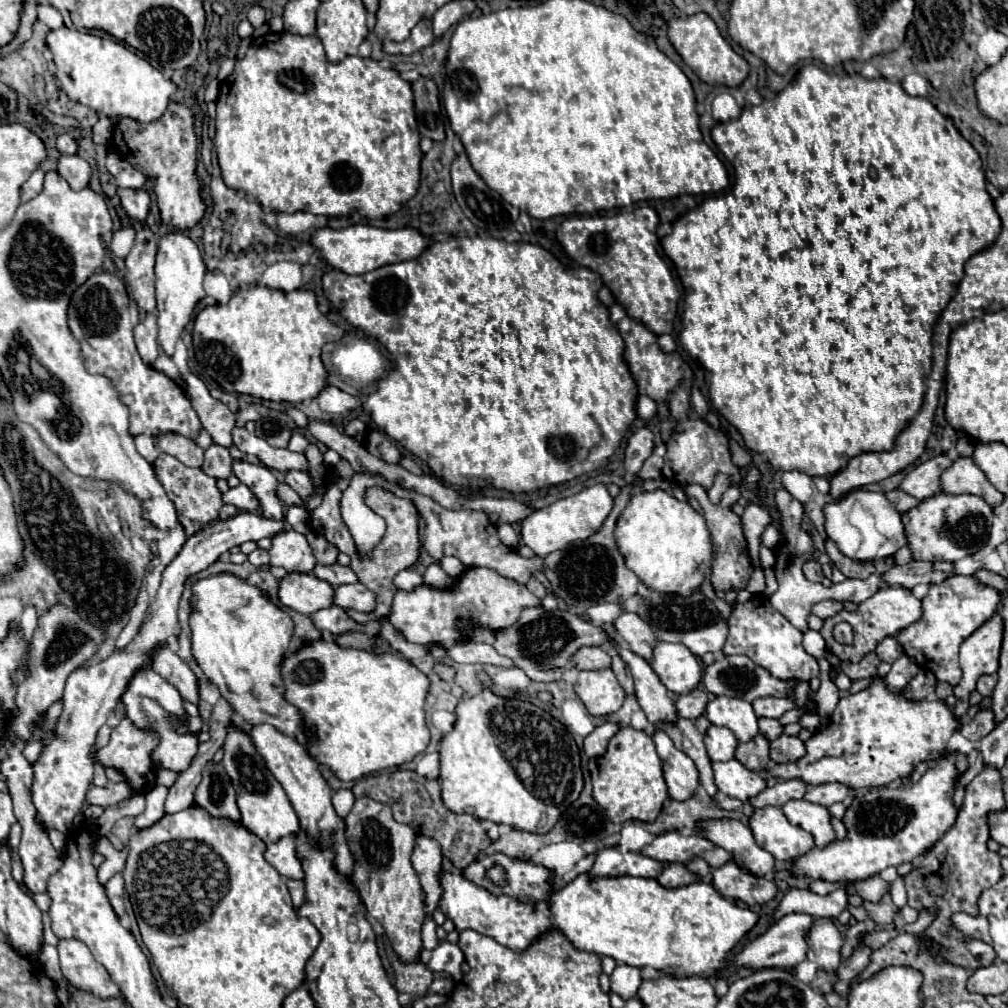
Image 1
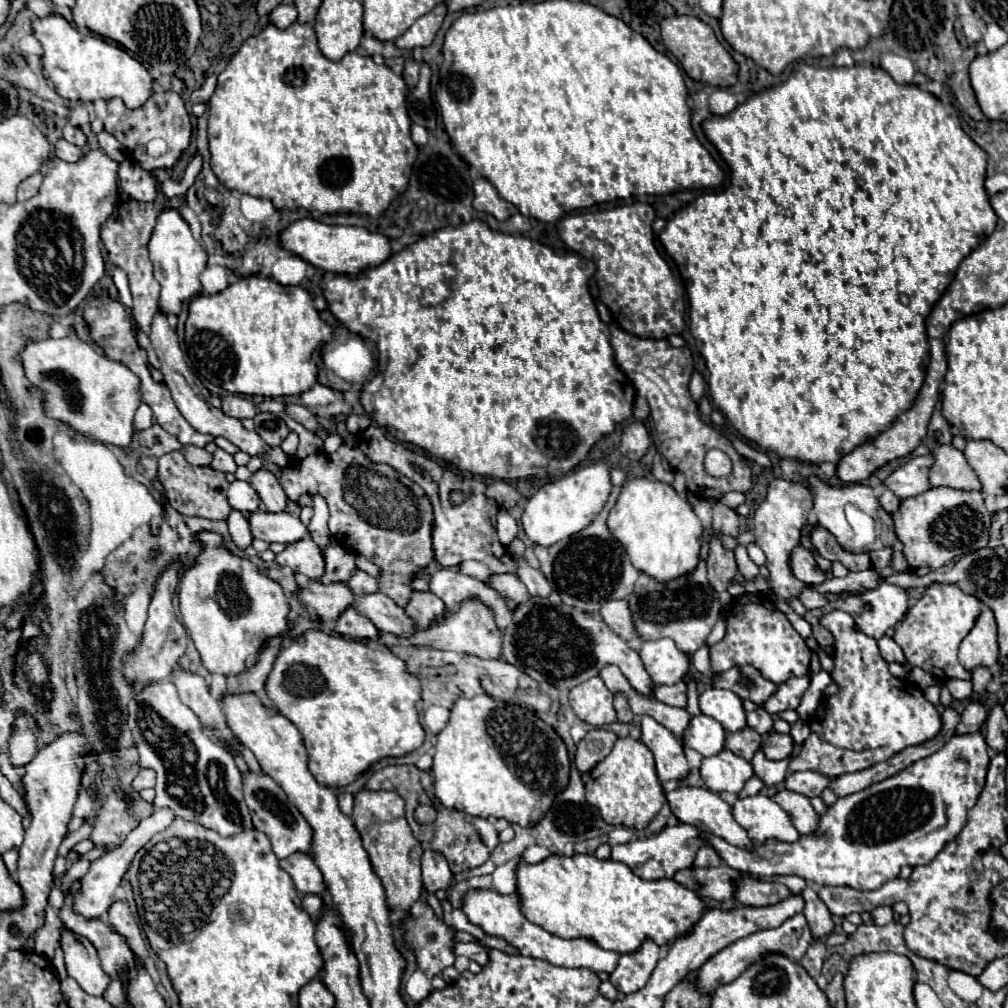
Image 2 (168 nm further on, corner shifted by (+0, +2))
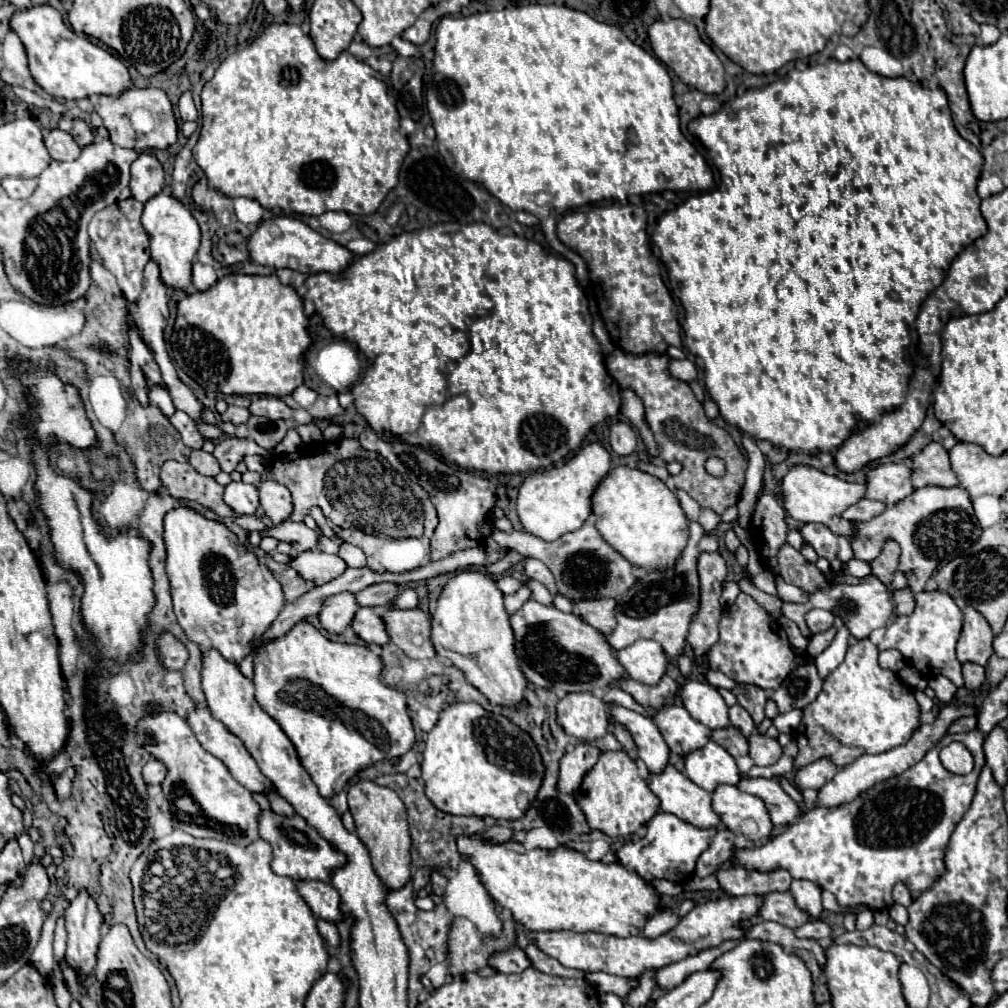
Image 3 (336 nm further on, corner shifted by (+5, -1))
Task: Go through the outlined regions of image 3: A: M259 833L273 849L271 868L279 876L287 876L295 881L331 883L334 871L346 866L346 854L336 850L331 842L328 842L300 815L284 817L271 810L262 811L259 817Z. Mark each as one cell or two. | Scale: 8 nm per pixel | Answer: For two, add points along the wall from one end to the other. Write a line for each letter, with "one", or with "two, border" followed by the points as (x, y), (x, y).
A: one

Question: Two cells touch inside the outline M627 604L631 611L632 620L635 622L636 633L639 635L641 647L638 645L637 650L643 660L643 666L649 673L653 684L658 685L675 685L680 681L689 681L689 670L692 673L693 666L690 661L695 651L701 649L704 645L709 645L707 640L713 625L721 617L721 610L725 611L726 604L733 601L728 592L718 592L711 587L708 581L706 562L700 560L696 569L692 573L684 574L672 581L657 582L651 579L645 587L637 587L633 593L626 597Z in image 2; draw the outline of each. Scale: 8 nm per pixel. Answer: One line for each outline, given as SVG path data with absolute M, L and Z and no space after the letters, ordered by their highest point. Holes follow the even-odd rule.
M700 560L692 573L667 582L651 579L645 587L637 587L630 593L626 601L639 641L668 638L675 641L683 653L692 656L704 645L709 645L710 640L707 640L707 637L713 625L721 617L721 610L724 612L726 604L731 604L733 599L728 592L718 592L711 587L706 562Z
M661 638L642 640L639 644L641 647L638 645L637 650L654 685L675 685L691 679L689 670L692 673L693 666L690 656L683 653L675 641Z

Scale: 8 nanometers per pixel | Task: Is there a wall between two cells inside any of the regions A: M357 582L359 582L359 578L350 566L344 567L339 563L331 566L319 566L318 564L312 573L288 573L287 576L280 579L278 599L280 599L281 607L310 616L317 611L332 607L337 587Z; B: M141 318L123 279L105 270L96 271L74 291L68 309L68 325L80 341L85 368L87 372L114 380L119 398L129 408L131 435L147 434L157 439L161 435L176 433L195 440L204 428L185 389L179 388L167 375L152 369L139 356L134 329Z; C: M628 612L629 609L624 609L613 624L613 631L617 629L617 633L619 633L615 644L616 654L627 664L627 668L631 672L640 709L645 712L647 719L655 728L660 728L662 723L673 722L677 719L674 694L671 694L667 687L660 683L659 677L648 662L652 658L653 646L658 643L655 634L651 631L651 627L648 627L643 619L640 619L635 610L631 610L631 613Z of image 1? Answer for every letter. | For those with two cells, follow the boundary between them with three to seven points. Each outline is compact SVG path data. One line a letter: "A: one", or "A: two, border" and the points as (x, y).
A: two, border (312, 571), (318, 578), (322, 578), (336, 587)
B: one
C: two, border (618, 638), (632, 650), (647, 661)

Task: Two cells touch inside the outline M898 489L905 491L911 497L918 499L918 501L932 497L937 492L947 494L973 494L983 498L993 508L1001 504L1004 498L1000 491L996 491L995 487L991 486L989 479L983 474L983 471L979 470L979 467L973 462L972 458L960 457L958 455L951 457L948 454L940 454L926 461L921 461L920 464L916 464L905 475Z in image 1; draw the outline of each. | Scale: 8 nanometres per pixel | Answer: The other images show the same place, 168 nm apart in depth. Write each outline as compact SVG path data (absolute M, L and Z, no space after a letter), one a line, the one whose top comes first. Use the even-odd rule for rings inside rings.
M940 454L926 461L921 461L905 475L899 488L905 491L911 497L915 497L918 501L923 501L940 492L940 476L953 457L948 454Z
M955 455L940 476L940 492L973 494L983 498L991 507L1002 503L1004 496L991 486L989 479L970 457Z

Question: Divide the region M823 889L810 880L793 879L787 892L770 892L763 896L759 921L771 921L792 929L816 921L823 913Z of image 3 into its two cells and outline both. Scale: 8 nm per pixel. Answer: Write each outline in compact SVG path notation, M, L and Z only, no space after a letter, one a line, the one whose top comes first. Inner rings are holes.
M793 879L789 892L798 907L810 916L820 918L823 913L823 889L818 884L810 880Z
M789 891L770 892L763 896L763 904L759 907L759 921L771 921L792 929L806 922L816 921L817 917L810 916L796 905Z

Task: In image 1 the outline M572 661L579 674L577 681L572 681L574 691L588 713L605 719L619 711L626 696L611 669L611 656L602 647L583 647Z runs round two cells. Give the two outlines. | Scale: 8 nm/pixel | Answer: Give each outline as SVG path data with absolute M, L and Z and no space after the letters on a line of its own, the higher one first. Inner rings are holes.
M583 647L575 653L572 661L575 662L577 670L601 671L611 668L612 659L602 647Z
M611 668L601 671L577 670L576 674L579 677L577 681L572 681L574 691L589 714L605 719L623 706L626 696Z

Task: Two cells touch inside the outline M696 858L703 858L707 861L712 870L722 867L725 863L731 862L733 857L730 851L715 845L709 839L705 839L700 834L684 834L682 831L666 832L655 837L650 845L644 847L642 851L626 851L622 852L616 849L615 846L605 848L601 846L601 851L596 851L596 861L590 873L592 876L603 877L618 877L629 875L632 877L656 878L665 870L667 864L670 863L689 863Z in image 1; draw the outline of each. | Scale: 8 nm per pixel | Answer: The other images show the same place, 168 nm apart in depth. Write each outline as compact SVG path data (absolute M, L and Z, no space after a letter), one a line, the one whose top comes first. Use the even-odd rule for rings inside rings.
M680 830L657 835L655 840L644 847L641 852L651 859L668 864L686 864L693 859L703 858L712 867L712 870L733 860L730 851L715 845L702 835L684 834Z
M615 846L596 851L596 861L590 873L592 876L618 877L629 875L632 877L656 878L667 867L666 862L656 861L643 855L642 852L622 852Z

